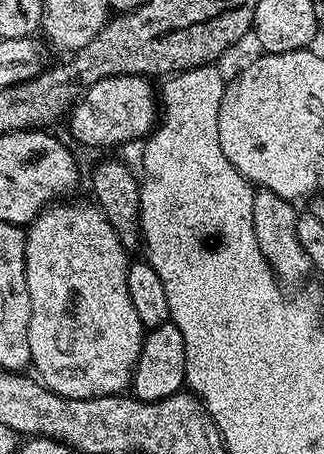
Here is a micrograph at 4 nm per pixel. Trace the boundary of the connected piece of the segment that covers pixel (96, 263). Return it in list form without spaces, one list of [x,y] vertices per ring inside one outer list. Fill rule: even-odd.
[[[59,201],[54,205],[44,207],[39,216],[29,224],[25,231],[23,241],[25,245],[25,269],[27,270],[27,284],[31,298],[31,320],[27,330],[29,353],[31,354],[30,366],[35,367],[36,372],[34,371],[34,374],[38,376],[43,386],[50,391],[56,391],[59,395],[64,395],[66,399],[92,399],[93,397],[118,395],[126,392],[131,386],[131,376],[135,373],[135,362],[139,360],[145,334],[144,325],[137,317],[137,309],[133,309],[133,301],[129,301],[129,289],[127,288],[129,255],[128,252],[124,251],[119,243],[117,233],[111,228],[109,221],[98,206],[92,205],[90,202],[88,202],[89,204],[67,202],[71,201]]]

